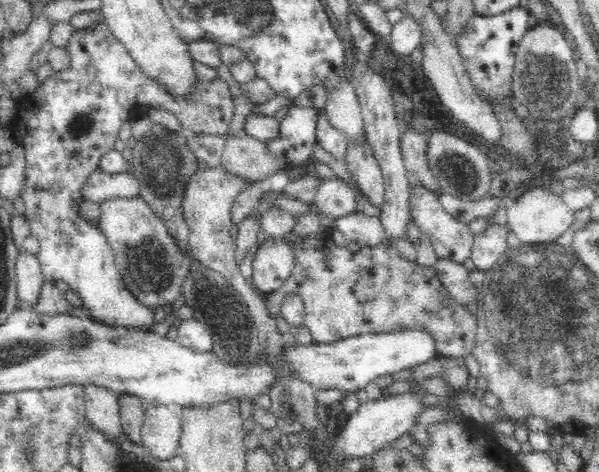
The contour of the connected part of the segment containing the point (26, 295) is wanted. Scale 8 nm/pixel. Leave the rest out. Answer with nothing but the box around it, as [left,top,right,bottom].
[16,250,45,309]

